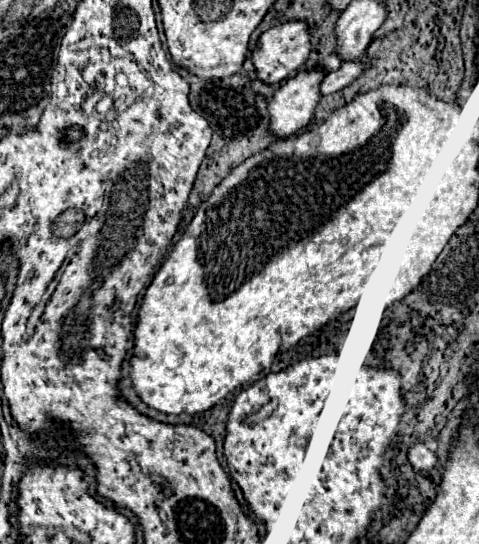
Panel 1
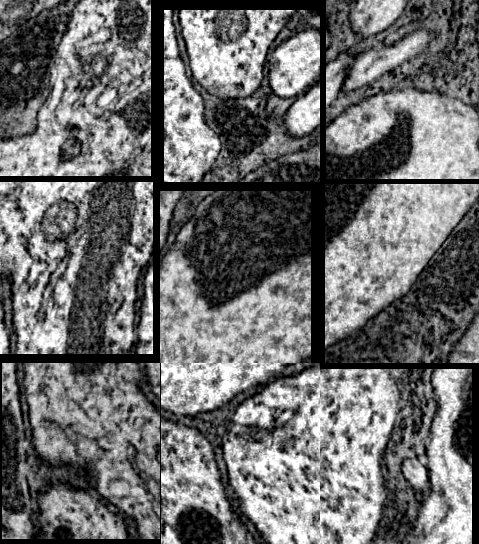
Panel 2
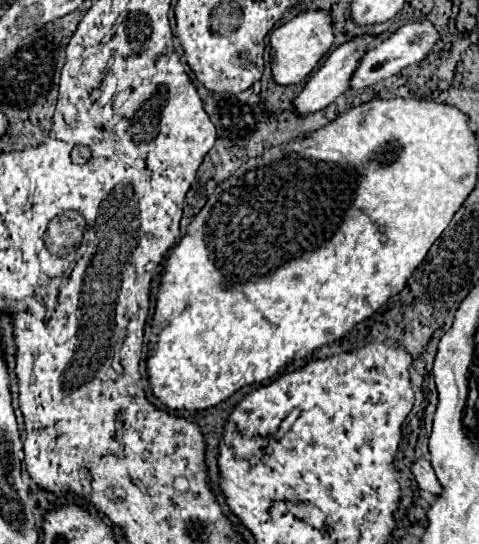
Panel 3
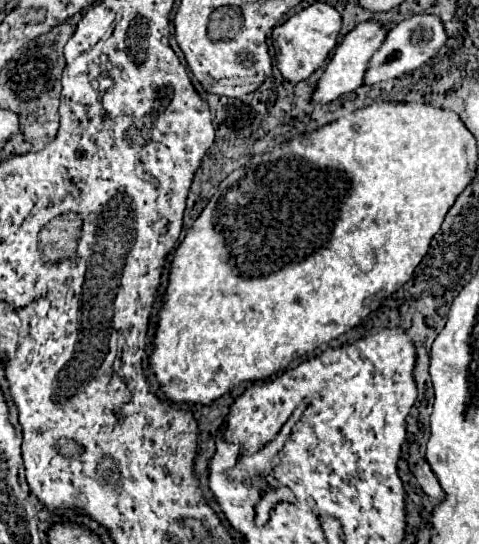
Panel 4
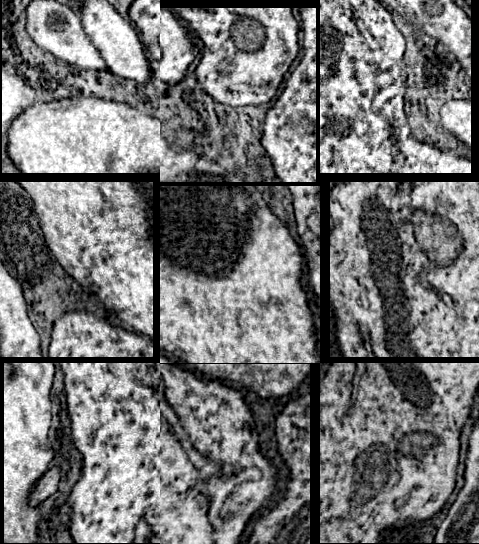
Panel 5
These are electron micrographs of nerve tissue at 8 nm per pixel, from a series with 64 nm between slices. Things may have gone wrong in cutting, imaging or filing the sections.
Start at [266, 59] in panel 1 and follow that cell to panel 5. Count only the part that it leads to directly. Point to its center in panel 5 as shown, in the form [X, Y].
[166, 49]

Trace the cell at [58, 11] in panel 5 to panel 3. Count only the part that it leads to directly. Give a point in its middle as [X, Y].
[409, 46]

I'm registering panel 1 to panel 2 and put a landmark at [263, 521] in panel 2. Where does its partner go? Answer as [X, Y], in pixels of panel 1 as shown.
[255, 511]

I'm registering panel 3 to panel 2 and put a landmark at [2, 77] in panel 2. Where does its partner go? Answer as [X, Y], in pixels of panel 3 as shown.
[12, 83]

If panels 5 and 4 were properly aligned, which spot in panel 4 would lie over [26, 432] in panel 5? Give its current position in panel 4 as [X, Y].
[455, 433]

